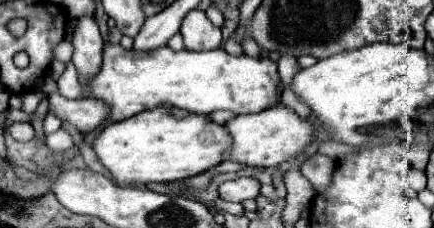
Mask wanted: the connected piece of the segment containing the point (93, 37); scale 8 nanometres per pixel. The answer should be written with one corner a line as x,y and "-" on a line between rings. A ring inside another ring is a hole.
93,16
77,18
71,42
73,42
73,64
81,72
81,80
87,80
89,76
99,72
103,52
103,38

